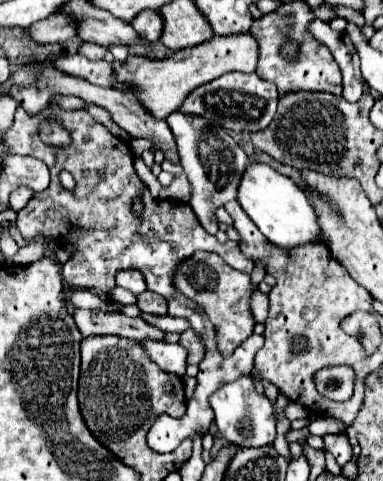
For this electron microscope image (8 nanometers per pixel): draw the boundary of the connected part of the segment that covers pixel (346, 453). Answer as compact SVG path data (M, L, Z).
M325 435L323 441L325 441L323 449L327 449L339 465L345 465L347 461L353 459L353 451L351 451L347 435Z

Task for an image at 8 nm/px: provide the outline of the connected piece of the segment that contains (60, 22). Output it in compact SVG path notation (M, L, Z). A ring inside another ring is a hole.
M61 13L51 15L43 21L33 23L29 27L29 33L37 43L61 43L77 35L77 21L75 17L63 17Z

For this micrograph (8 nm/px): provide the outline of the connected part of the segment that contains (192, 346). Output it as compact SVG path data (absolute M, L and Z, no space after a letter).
M193 329L181 333L179 345L183 345L189 351L189 359L187 359L189 363L199 365L199 361L203 361L203 343L199 341L199 335Z

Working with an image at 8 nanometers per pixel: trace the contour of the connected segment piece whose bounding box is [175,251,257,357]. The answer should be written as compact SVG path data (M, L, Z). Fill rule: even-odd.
M197 251L193 257L183 261L175 275L175 287L205 309L205 313L217 327L217 343L221 355L231 355L237 345L253 335L255 319L251 317L249 303L251 293L257 291L257 285L251 283L251 277L247 273L231 269L217 253Z

